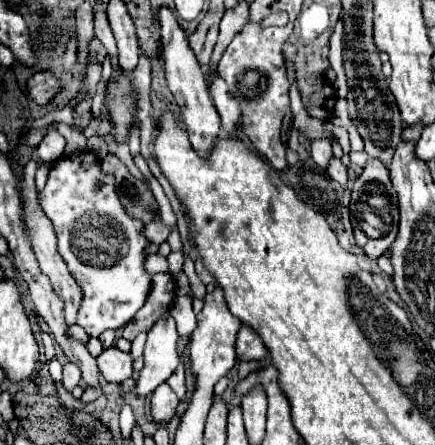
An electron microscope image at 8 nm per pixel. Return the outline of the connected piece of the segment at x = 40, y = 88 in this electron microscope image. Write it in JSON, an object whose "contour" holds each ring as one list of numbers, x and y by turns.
{"contour":[[38,72,28,80,28,90,30,90,32,100,44,106,52,102,52,98,62,90,62,84,52,72]]}

